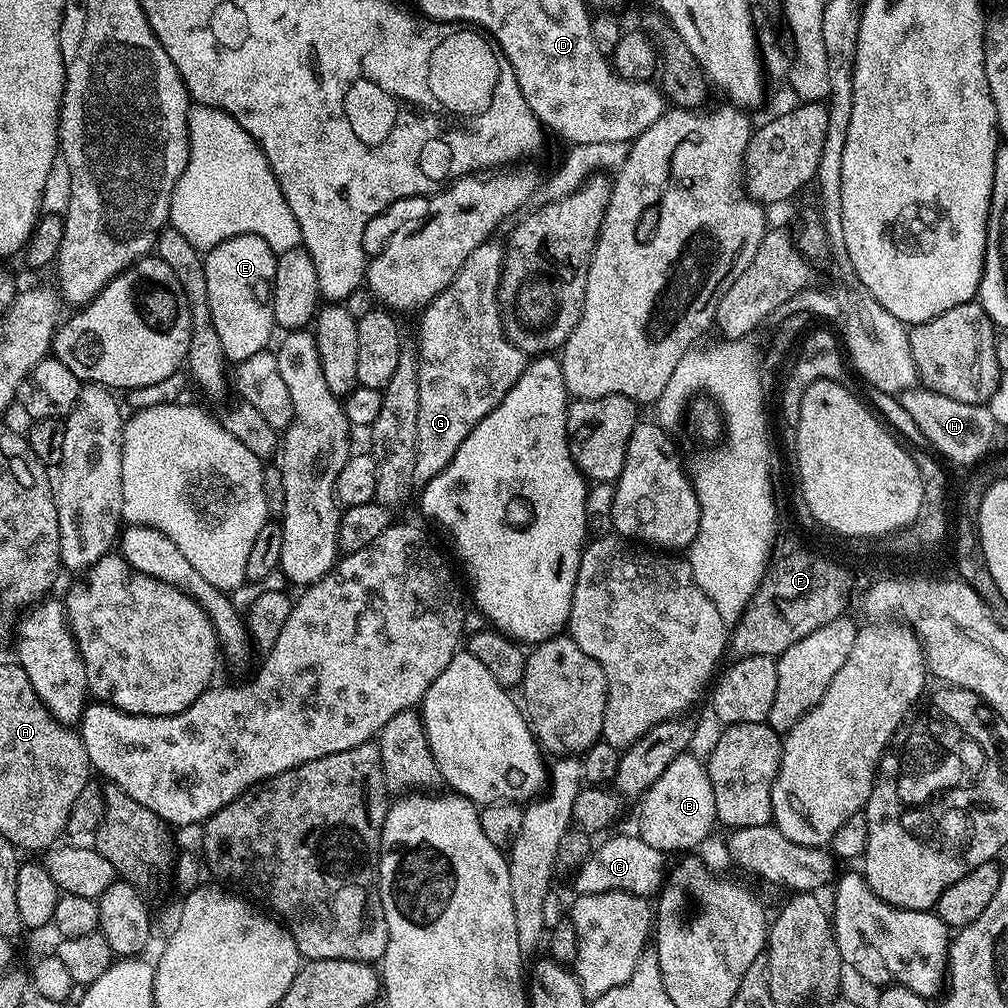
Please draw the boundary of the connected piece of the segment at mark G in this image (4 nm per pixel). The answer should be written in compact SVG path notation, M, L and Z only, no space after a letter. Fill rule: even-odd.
M489 242L478 246L458 270L458 274L423 309L418 343L418 438L414 482L417 486L429 484L454 458L458 446L466 442L470 430L486 418L502 402L502 398L524 373L526 357L508 340L504 323L500 320L500 275L504 269L503 243Z

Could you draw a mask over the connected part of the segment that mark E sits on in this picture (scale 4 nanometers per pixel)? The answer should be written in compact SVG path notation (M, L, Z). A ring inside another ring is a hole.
M254 234L235 236L218 246L207 249L204 256L204 269L206 270L208 305L210 314L214 318L214 330L218 330L218 338L222 342L225 357L229 361L245 360L269 347L268 339L276 328L272 305L272 279L276 269L276 258L277 253L272 252L270 246L266 246L266 242Z

